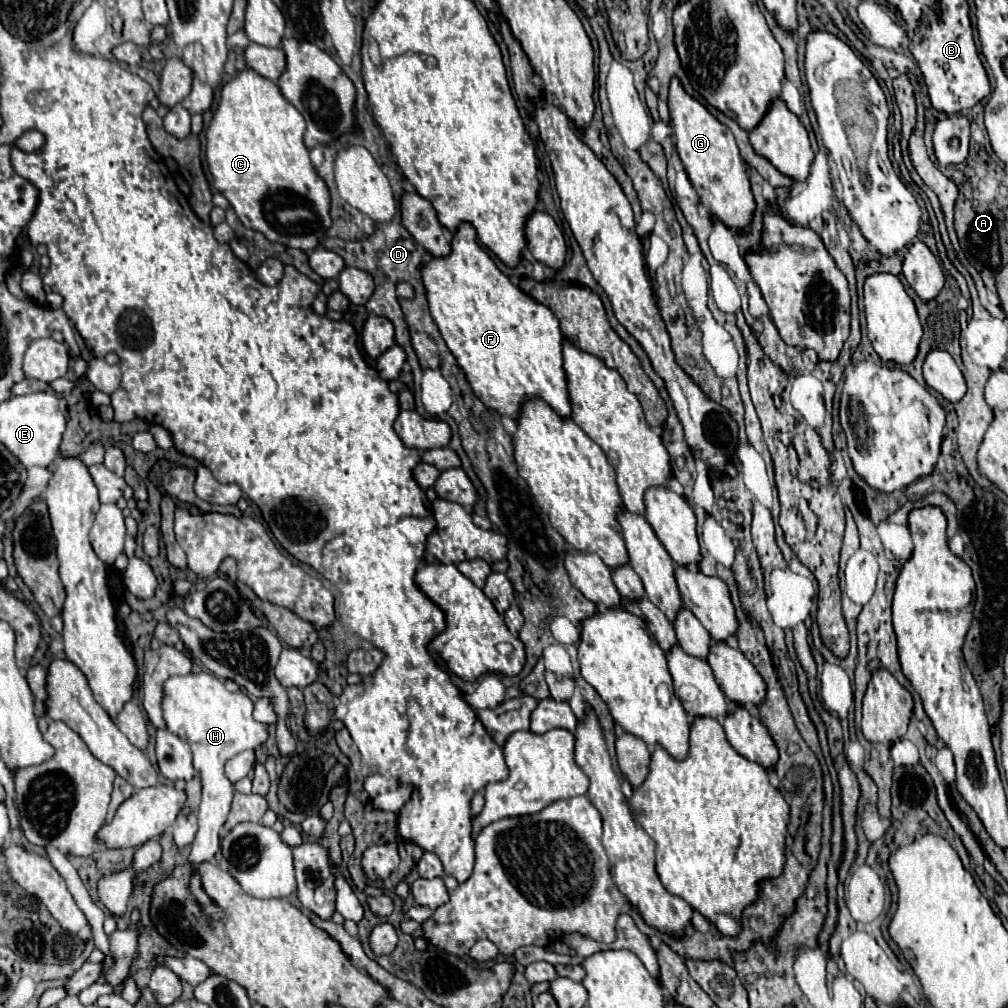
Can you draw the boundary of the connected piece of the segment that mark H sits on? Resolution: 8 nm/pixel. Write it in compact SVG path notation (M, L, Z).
M196 672L186 676L172 676L164 684L162 710L166 720L166 730L176 734L180 740L188 742L194 768L202 780L202 800L198 808L198 832L192 842L190 862L206 862L220 850L220 828L230 812L234 786L224 780L224 764L242 750L258 750L268 736L268 728L252 718L252 700L244 692L228 692L224 682L214 674Z

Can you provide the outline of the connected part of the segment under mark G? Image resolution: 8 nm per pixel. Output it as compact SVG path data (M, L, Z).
M676 78L670 84L668 106L674 126L676 150L698 194L698 200L708 208L710 216L722 220L722 224L726 224L730 230L742 230L752 222L756 202L750 190L746 162L738 154L738 146L730 128L720 124L700 102L690 98Z

